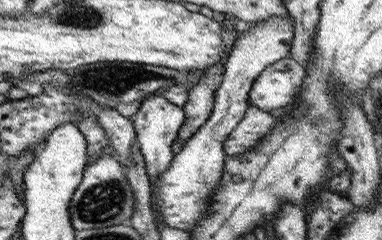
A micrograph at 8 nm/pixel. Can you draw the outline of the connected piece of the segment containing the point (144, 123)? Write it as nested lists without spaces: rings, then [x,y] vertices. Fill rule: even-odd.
[[[150,93],[140,103],[138,110],[131,117],[132,127],[136,133],[136,140],[144,159],[144,170],[150,179],[150,185],[158,181],[158,175],[165,171],[172,162],[171,143],[178,137],[178,131],[184,120],[184,111],[169,103],[162,96],[152,96]]]

